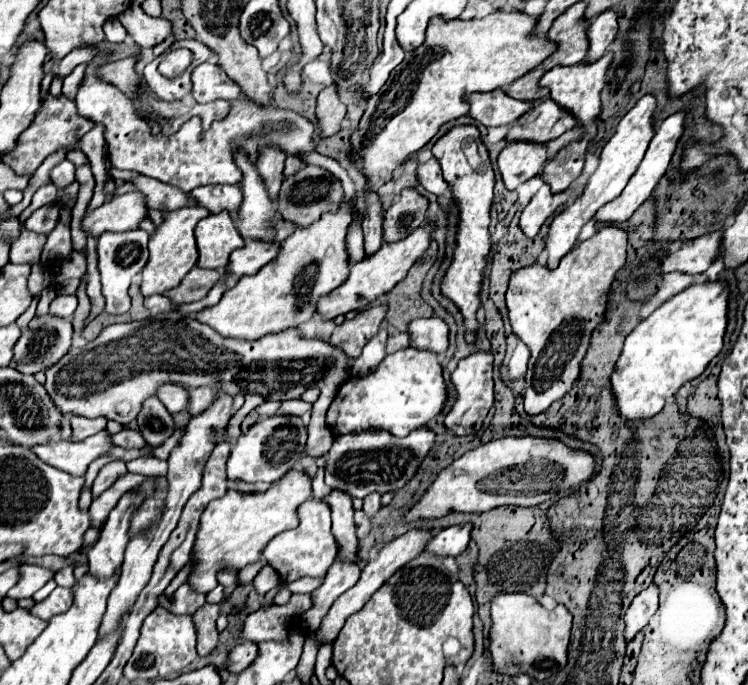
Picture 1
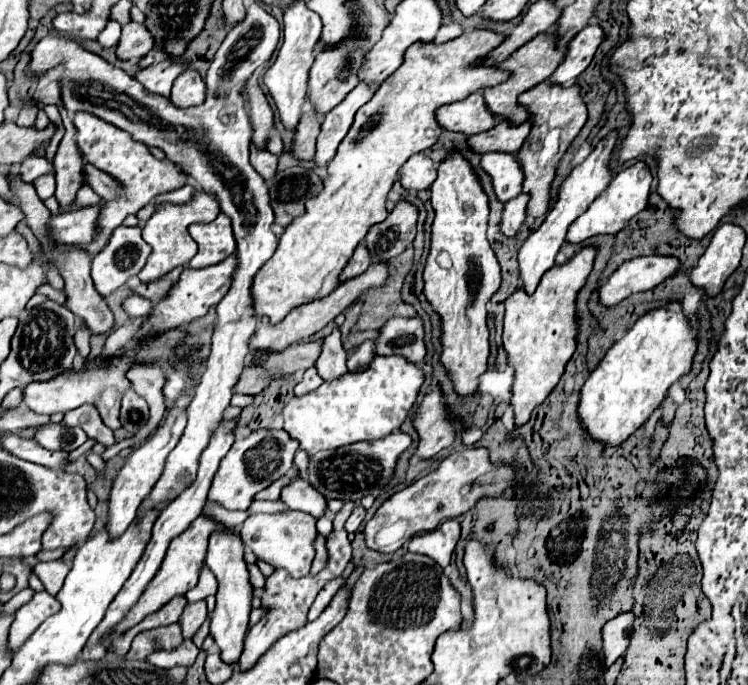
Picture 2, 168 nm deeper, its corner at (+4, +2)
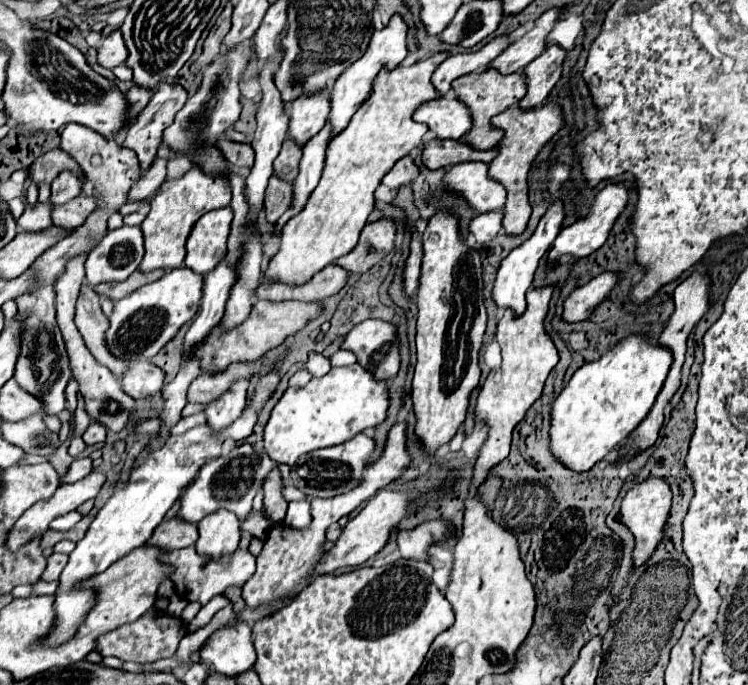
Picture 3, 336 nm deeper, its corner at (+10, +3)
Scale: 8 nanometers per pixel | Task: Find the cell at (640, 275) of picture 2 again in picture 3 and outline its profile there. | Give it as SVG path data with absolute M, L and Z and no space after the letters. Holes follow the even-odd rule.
M606 271L598 277L594 277L590 283L574 289L564 301L560 319L566 323L584 321L594 311L594 307L606 299L606 295L612 291L614 283L618 283L618 281L620 281L618 273Z

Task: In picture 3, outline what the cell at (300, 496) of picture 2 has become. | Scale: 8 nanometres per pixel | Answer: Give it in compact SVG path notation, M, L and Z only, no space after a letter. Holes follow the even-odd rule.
M274 469L270 471L270 477L266 477L264 485L264 503L262 503L262 511L266 513L268 521L282 521L286 515L286 499L282 497L282 479L280 479L280 471Z

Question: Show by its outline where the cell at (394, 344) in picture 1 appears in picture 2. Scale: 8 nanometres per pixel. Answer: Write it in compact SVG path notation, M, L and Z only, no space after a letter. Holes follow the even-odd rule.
M366 340L354 350L354 354L348 356L348 370L364 370L370 366L374 358L376 358L376 344L374 340Z

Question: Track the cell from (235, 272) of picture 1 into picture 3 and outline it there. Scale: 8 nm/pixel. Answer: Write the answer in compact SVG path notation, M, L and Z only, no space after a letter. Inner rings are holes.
M180 267L118 299L108 317L110 327L106 331L106 347L110 353L126 361L152 359L176 335L176 331L196 315L202 297L202 281L202 275L188 267Z

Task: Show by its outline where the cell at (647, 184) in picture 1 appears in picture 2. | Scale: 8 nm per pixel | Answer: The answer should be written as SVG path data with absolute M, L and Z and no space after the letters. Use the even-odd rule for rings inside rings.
M636 162L630 168L618 172L616 178L612 180L612 184L608 186L608 190L602 196L598 196L578 220L572 222L566 240L568 242L584 242L590 236L620 232L632 216L636 216L640 210L646 208L650 184L652 184L652 172L644 162Z

